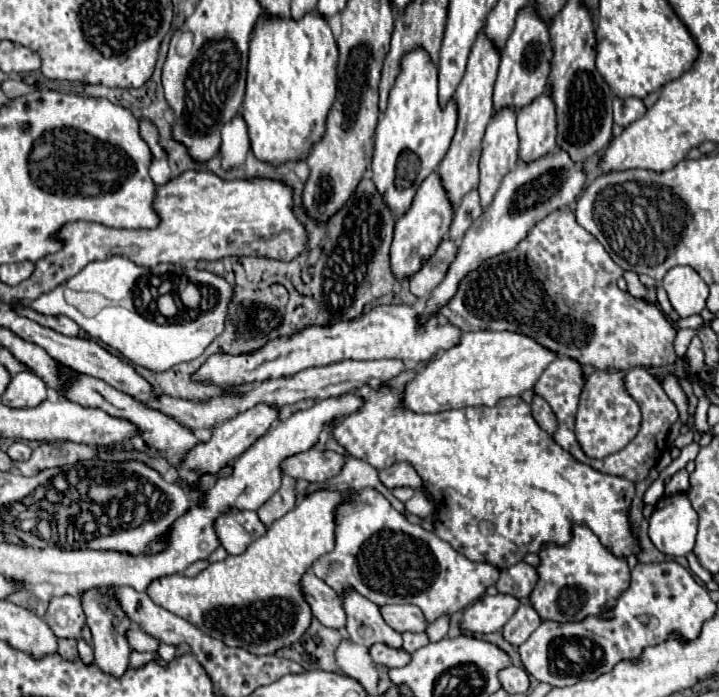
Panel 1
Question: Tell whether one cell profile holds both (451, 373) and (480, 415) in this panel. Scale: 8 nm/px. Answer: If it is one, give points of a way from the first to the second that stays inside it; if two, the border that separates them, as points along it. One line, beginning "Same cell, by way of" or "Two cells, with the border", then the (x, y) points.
Two cells, with the border (403, 391), (403, 406), (417, 414), (439, 413), (475, 406), (493, 407), (497, 405), (500, 399), (520, 396)

